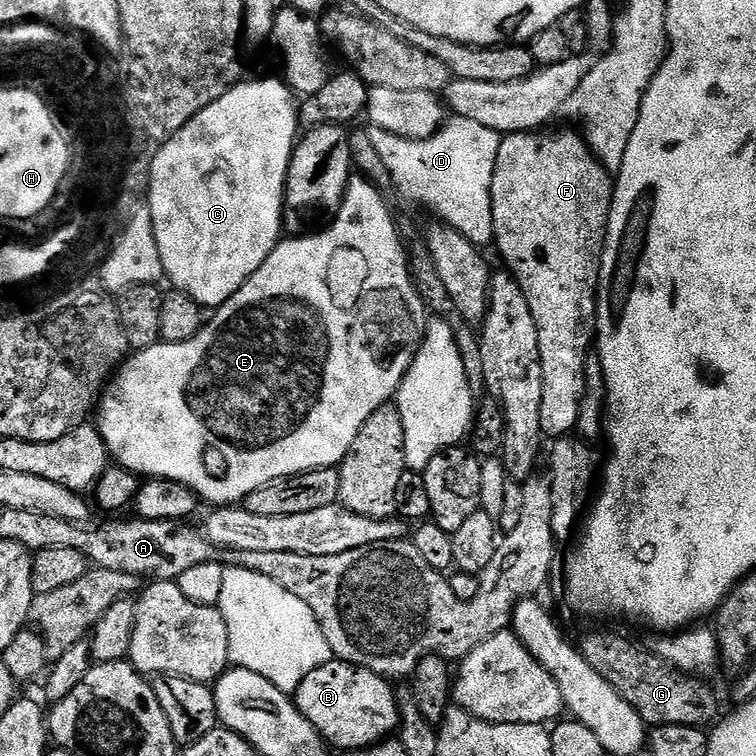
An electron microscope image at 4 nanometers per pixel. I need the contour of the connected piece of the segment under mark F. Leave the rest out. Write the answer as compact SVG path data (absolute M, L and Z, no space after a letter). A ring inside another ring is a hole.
M571 127L564 128L561 132L548 132L552 130L537 130L534 132L510 132L501 139L498 146L498 158L494 162L494 178L490 182L490 206L492 207L492 239L494 248L500 251L500 256L504 259L503 267L512 273L514 279L518 282L518 286L522 286L522 294L526 294L526 302L530 302L530 314L534 314L534 326L538 326L538 350L542 354L542 430L545 437L548 438L564 438L576 428L576 423L580 420L580 411L584 408L584 395L588 392L588 351L591 353L594 348L596 339L596 294L600 290L600 263L604 257L604 243L606 242L606 234L608 233L608 219L610 218L610 210L612 209L612 190L614 187L613 173L608 172L602 162L590 150L590 146L584 141L583 135L579 131L573 130Z

